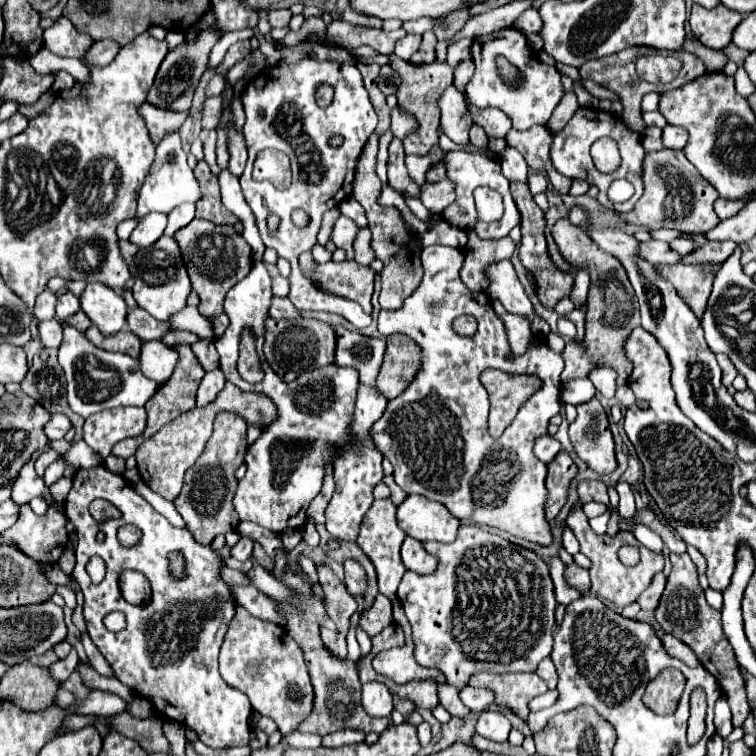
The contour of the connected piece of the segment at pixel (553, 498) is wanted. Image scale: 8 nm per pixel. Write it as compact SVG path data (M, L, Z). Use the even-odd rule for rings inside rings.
M561 450L553 462L549 464L549 476L547 476L547 490L549 490L549 500L545 506L547 520L555 520L555 516L561 512L561 508L567 502L569 496L569 484L577 474L577 466L571 460L571 456Z

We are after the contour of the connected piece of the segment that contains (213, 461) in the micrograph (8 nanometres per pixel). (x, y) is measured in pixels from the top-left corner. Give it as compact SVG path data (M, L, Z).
M219 412L215 418L213 436L209 438L205 452L193 468L185 474L185 486L175 498L175 508L183 516L187 528L201 544L211 544L217 534L227 534L237 528L239 518L233 510L233 494L237 488L235 468L243 464L247 452L247 422L231 412Z

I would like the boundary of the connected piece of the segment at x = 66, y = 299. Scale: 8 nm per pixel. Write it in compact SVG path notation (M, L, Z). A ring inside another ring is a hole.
M71 292L59 296L59 302L57 302L57 318L59 320L67 320L77 310L79 310L79 298L77 296L73 296Z

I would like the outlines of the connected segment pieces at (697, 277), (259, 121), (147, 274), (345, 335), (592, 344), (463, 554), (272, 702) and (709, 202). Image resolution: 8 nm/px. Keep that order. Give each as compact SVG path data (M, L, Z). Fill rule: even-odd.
M673 264L673 266L657 266L661 270L661 276L671 282L677 292L685 298L691 310L695 310L697 316L705 312L707 300L712 290L711 282L719 270L719 264Z
M301 60L291 66L273 66L265 68L263 74L253 78L245 92L243 92L243 106L245 106L245 142L249 148L249 162L245 172L241 174L241 188L245 194L245 200L249 208L253 210L261 240L267 248L273 248L279 256L291 262L291 292L289 300L293 306L301 312L307 310L323 310L323 312L333 312L343 318L347 318L353 326L365 328L371 324L371 314L367 314L357 302L349 302L347 298L327 294L323 290L317 290L313 280L307 278L301 272L299 266L299 254L311 250L317 244L317 232L321 228L321 218L327 210L337 208L341 200L347 198L347 192L343 190L345 176L347 176L347 166L353 164L353 176L355 176L355 164L357 158L371 136L371 132L377 126L377 114L371 106L371 100L367 96L367 90L363 86L363 78L355 66L337 66L335 62L315 62L315 60ZM321 82L329 82L333 88L333 102L327 108L317 106L315 102L315 92ZM257 110L263 110L263 116L257 116ZM331 136L343 136L345 142L339 148L331 148L327 140ZM265 148L279 148L291 158L291 168L293 168L293 184L285 192L277 192L277 188L271 188L271 184L259 184L253 182L251 170L253 170L253 160L257 152ZM293 210L305 210L311 216L311 222L307 228L295 228L291 222L291 212ZM277 214L281 218L277 234L269 234L267 230L267 216Z
M161 236L153 246L139 250L133 260L129 262L131 278L133 278L133 296L137 300L137 306L147 310L157 320L169 320L175 312L185 308L185 300L191 292L191 282L181 258L181 250L177 246L175 238Z
M335 326L335 328L337 328L335 364L355 368L359 372L361 382L373 386L383 362L385 340L369 338L359 332L351 332L343 326Z
M565 218L559 219L553 226L553 238L559 246L559 252L563 254L565 260L571 264L577 264L579 268L589 266L591 270L591 290L589 290L589 300L587 300L587 322L585 322L585 340L581 344L567 344L565 350L561 352L565 360L565 370L561 374L563 382L569 382L573 378L589 376L591 368L597 364L607 364L617 370L617 386L627 384L629 374L633 372L633 364L627 362L625 358L625 338L629 338L631 330L639 326L639 304L637 296L633 292L633 286L627 278L625 268L613 254L605 254L595 242L589 242L581 230L575 226L569 226L569 221Z
M473 524L459 526L459 536L451 544L425 542L423 546L427 552L439 558L435 574L419 576L413 572L405 572L397 590L397 596L413 630L415 662L425 668L437 668L445 676L445 682L459 690L465 688L467 680L475 672L481 670L495 674L535 672L537 664L551 654L555 632L553 612L557 608L557 602L553 594L549 566L533 550L515 546ZM491 578L505 578L505 586L487 588L485 584L473 584L473 580L491 582Z
M237 606L225 634L219 672L229 686L247 694L255 712L275 720L283 738L297 730L313 710L313 684L297 642L289 638L285 628L253 618L243 606Z
M659 150L647 152L643 162L643 186L645 192L631 212L619 214L621 222L645 226L645 228L675 228L681 232L701 234L719 224L713 210L713 202L719 198L717 190L701 178L697 168L687 160L683 150Z

